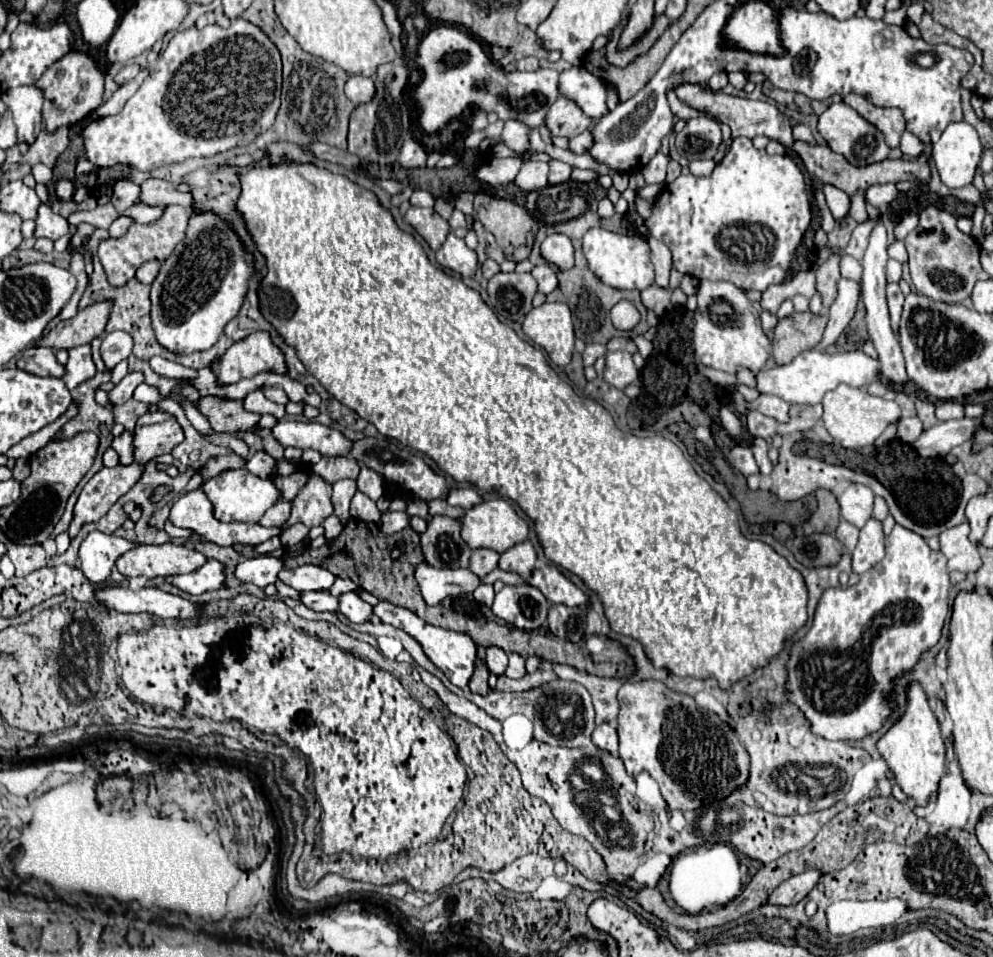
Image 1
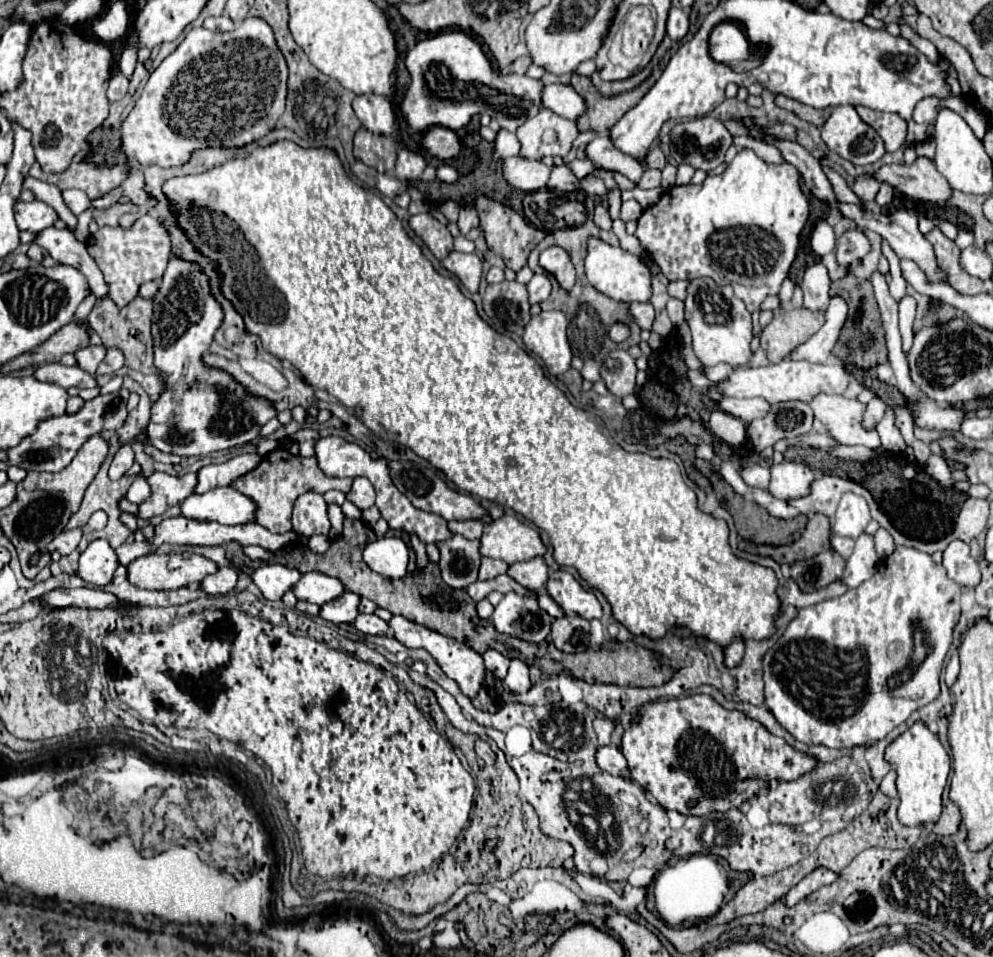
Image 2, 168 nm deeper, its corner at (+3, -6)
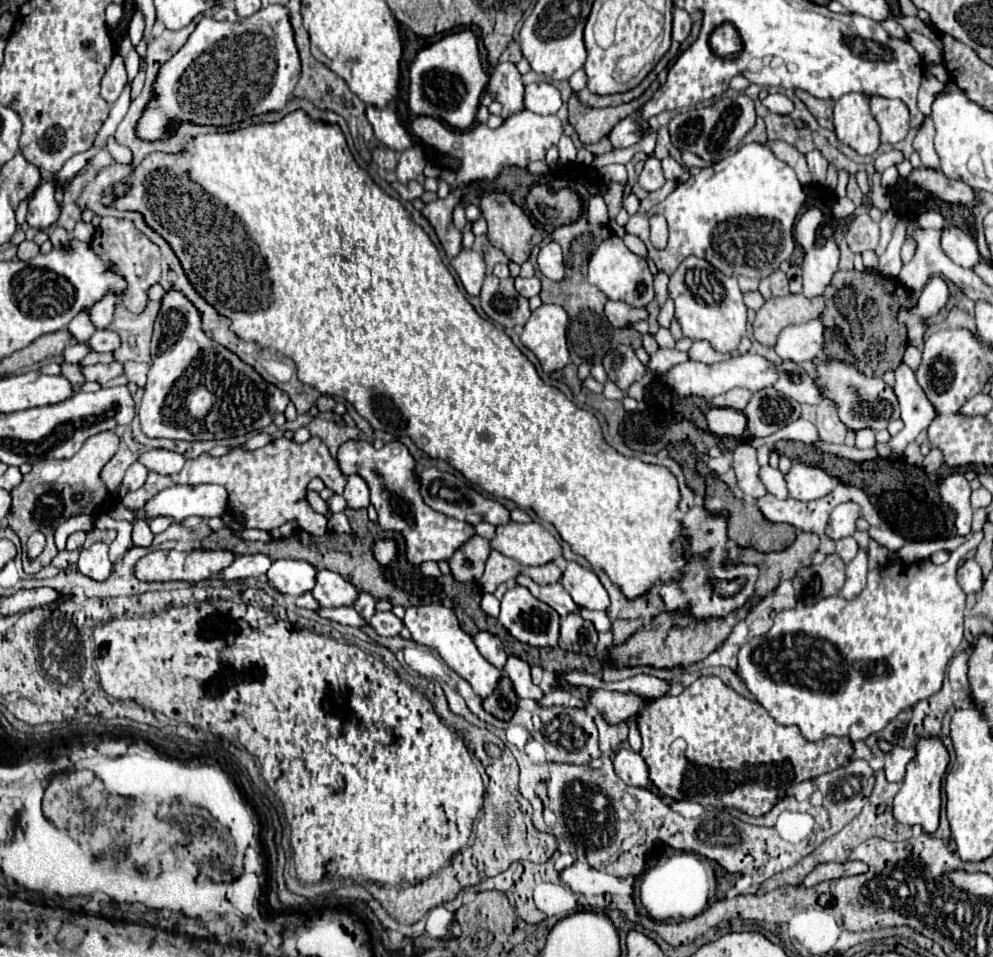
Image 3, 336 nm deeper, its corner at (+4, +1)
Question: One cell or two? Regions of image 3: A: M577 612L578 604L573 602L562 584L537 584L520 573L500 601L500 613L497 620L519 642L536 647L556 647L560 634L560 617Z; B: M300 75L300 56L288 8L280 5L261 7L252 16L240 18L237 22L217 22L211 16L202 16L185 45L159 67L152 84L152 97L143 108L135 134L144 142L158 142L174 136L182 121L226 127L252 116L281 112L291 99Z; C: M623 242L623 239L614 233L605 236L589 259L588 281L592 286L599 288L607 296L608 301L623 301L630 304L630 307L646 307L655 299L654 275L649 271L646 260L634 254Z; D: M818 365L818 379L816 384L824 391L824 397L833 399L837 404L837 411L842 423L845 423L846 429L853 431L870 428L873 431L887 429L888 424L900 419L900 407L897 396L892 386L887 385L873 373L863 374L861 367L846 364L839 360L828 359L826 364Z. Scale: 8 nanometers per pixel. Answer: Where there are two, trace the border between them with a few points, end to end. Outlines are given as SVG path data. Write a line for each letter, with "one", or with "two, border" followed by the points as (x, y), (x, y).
A: two, border (514, 584), (526, 587), (537, 598), (547, 603), (559, 617)
B: one
C: one
D: one

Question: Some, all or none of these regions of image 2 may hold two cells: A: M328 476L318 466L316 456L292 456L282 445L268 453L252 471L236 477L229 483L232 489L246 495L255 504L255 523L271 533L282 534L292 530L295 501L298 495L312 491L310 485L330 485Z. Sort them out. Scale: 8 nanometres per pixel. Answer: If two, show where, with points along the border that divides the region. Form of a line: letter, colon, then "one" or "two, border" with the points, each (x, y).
A: one

